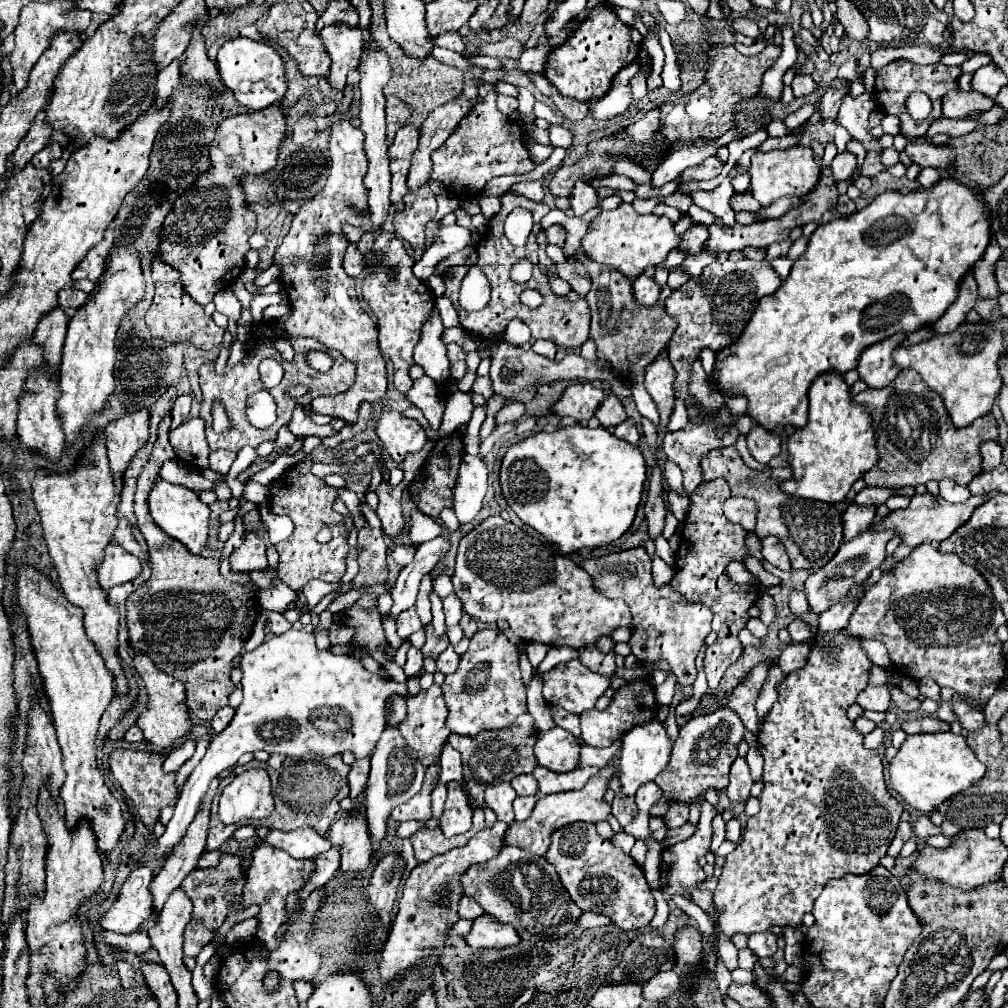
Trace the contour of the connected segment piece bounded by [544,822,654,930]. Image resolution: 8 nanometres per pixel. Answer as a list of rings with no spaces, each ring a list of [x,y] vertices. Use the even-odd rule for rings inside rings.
[[[576,822],[556,830],[544,858],[556,868],[562,886],[568,890],[570,898],[580,910],[604,914],[622,930],[646,928],[654,918],[654,898],[642,868],[610,840],[606,842],[596,832],[594,824]],[[600,876],[608,876],[612,880],[602,880]]]

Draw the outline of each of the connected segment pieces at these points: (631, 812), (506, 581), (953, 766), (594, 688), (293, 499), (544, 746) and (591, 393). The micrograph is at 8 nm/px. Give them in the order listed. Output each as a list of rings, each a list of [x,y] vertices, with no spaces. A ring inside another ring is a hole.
[[[616,794],[612,802],[612,814],[616,816],[616,820],[620,822],[620,826],[628,826],[634,816],[638,814],[638,806],[634,802],[634,796],[624,796],[624,794]]]
[[[488,516],[482,524],[470,530],[458,546],[452,582],[454,592],[464,604],[464,612],[482,624],[506,620],[514,638],[524,642],[540,642],[546,646],[592,646],[600,634],[610,634],[616,626],[628,626],[630,609],[624,600],[611,600],[592,590],[592,578],[570,558],[556,552],[558,550],[552,544],[544,544],[540,540],[530,546],[518,526],[502,520],[500,516]]]
[[[952,732],[906,736],[902,748],[890,762],[890,784],[912,808],[930,814],[950,796],[970,788],[986,772],[986,766],[974,756],[962,736]]]
[[[578,658],[558,664],[542,676],[542,696],[548,704],[560,706],[572,714],[594,708],[598,696],[608,688],[608,680],[588,670]]]
[[[306,456],[298,466],[288,468],[278,480],[270,484],[270,496],[268,496],[270,510],[274,514],[288,514],[294,522],[294,534],[288,540],[276,544],[276,550],[280,554],[280,564],[278,564],[280,580],[292,590],[302,590],[302,586],[312,578],[338,584],[346,572],[346,554],[350,550],[344,516],[332,508],[334,500],[338,498],[338,492],[336,488],[330,488],[324,480],[316,478],[310,472],[310,468],[312,460]],[[324,524],[332,528],[332,540],[328,544],[318,544],[316,534]]]
[[[560,726],[542,732],[534,746],[536,762],[552,772],[570,772],[578,766],[580,742]]]
[[[574,382],[562,392],[550,410],[560,418],[572,416],[576,422],[586,422],[594,416],[594,410],[606,396],[608,394],[602,388],[596,388],[590,382]]]

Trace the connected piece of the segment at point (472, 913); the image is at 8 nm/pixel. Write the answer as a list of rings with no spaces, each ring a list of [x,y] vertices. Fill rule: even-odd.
[[[462,898],[460,900],[460,904],[458,904],[458,914],[460,914],[460,918],[466,918],[466,920],[474,920],[476,916],[480,916],[480,914],[484,914],[484,910],[472,900],[472,898]]]

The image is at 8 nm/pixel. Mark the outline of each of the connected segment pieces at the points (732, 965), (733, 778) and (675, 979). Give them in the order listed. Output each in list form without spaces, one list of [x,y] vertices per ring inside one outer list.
[[[720,938],[720,960],[724,962],[724,966],[732,972],[738,968],[738,950],[736,946],[728,940],[728,938]]]
[[[738,756],[730,768],[730,784],[726,788],[726,794],[730,798],[730,802],[746,802],[750,796],[750,786],[752,786],[752,778],[748,772],[748,764],[746,758]]]
[[[668,970],[668,972],[660,972],[656,976],[650,978],[650,982],[644,982],[642,984],[642,994],[644,994],[644,1000],[650,1000],[650,1002],[660,1002],[664,1000],[666,996],[670,996],[680,984],[680,976],[674,972],[674,970]]]

